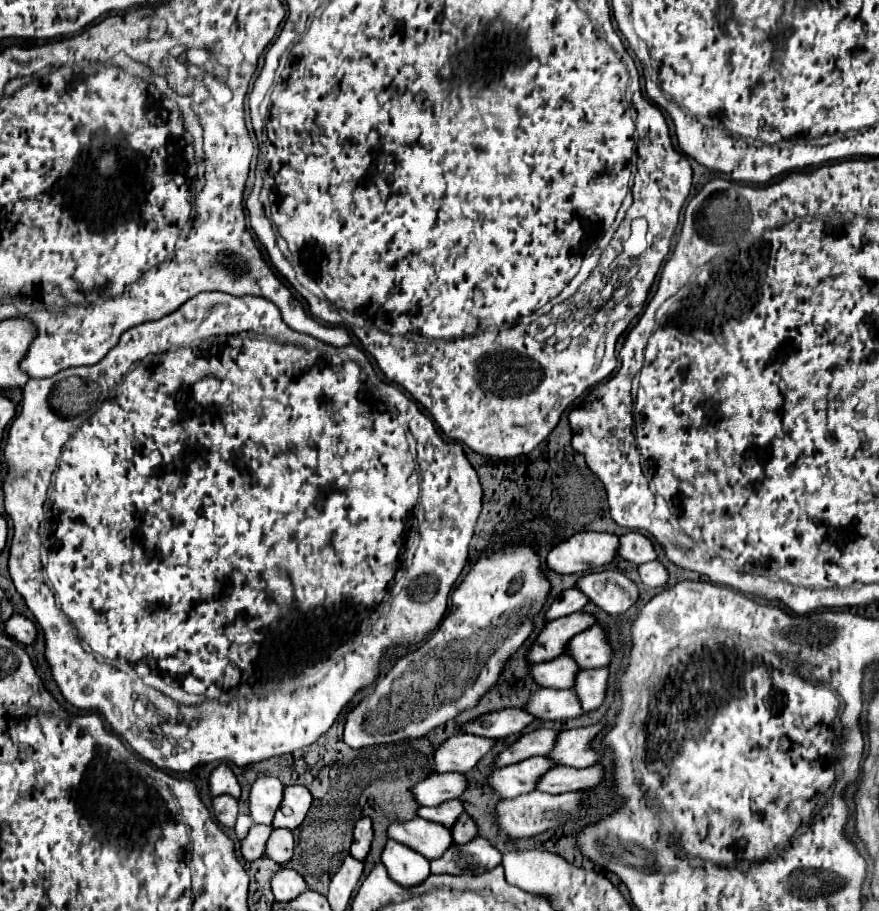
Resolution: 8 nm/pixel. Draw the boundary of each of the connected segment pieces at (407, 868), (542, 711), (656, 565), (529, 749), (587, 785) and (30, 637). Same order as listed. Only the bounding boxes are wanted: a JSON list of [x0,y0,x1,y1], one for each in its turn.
[[382,839,430,887],[528,689,584,719],[638,561,670,589],[496,729,560,767],[538,765,606,795],[6,615,38,645]]

